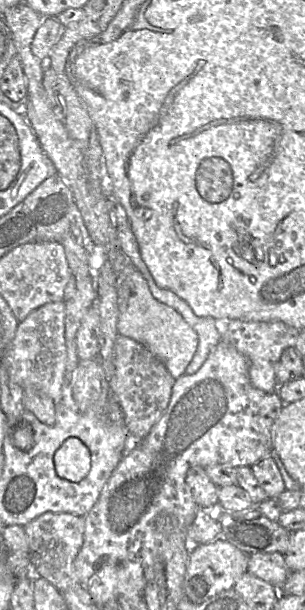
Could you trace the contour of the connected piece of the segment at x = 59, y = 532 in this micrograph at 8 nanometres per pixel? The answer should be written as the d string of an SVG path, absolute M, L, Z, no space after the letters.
M45 512L24 527L32 573L49 581L60 592L80 585L74 560L84 542L84 518L69 513Z

